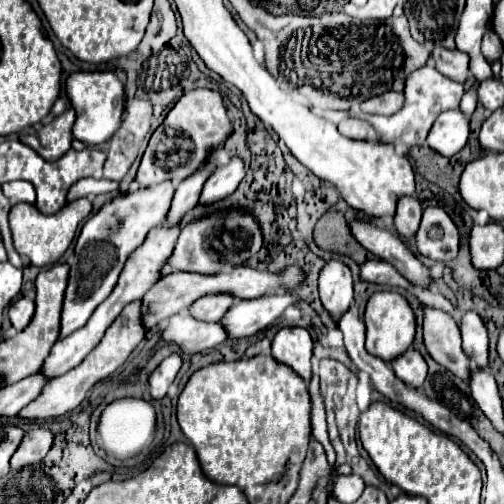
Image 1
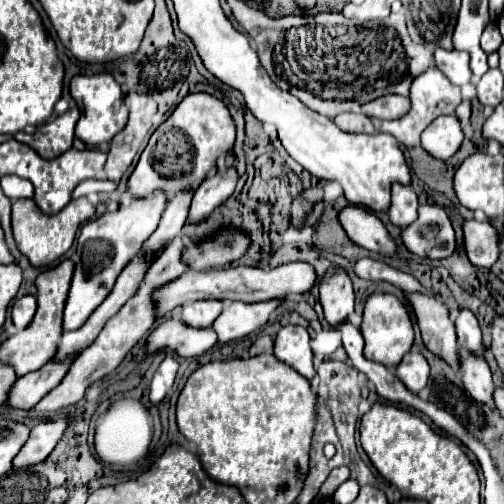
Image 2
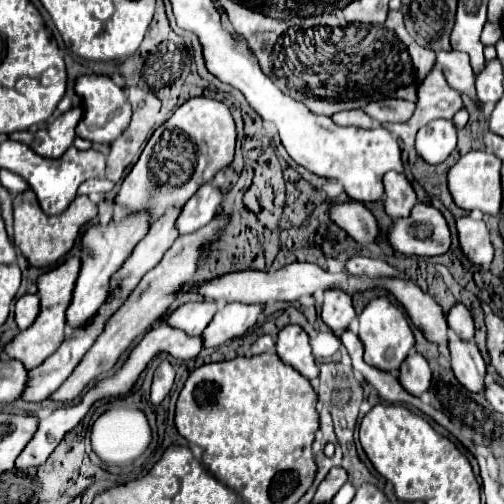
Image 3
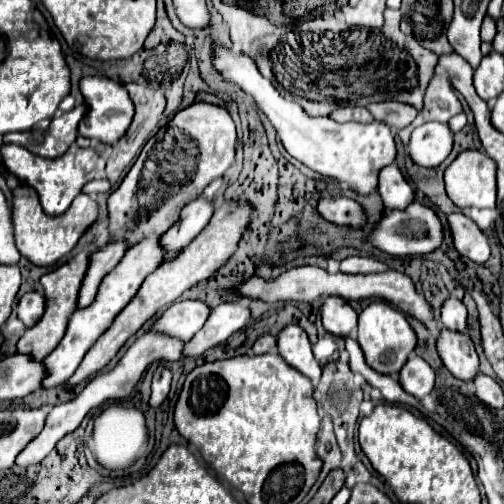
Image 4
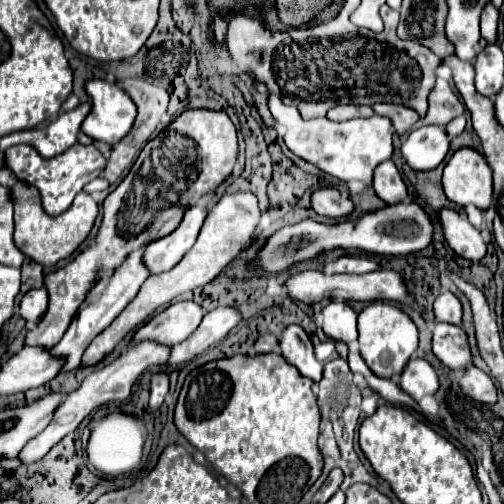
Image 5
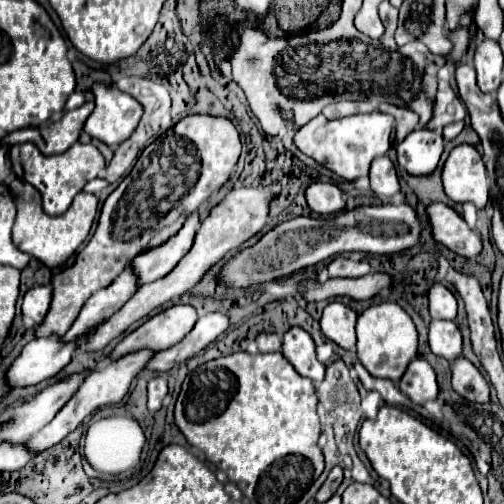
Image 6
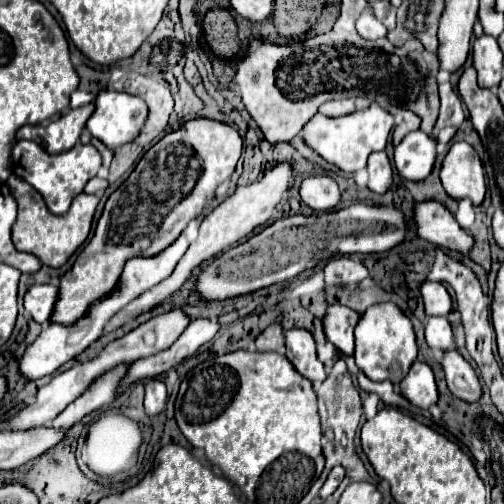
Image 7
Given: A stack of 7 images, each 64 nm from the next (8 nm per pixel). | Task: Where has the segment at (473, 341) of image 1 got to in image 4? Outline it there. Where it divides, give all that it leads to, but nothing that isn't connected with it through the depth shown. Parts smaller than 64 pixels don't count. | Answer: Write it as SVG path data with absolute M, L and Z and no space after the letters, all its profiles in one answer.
M446 298L440 308L440 322L444 328L466 332L466 308L458 298Z

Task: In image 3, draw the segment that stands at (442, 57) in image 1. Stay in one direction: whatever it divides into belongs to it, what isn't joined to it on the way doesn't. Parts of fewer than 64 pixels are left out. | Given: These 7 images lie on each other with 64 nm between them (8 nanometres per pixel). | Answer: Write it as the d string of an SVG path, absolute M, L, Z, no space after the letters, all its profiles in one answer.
M438 52L436 62L442 66L442 72L448 80L448 84L458 90L460 94L466 94L476 106L480 106L482 102L476 96L476 88L474 88L474 72L470 66L468 56L464 56L464 52Z

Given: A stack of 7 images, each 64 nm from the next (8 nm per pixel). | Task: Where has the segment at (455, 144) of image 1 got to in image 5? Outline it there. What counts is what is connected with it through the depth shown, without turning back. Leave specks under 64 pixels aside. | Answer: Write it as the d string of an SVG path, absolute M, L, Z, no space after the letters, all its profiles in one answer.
M422 126L408 134L402 142L402 158L404 162L418 172L434 170L448 152L448 136L438 126Z

